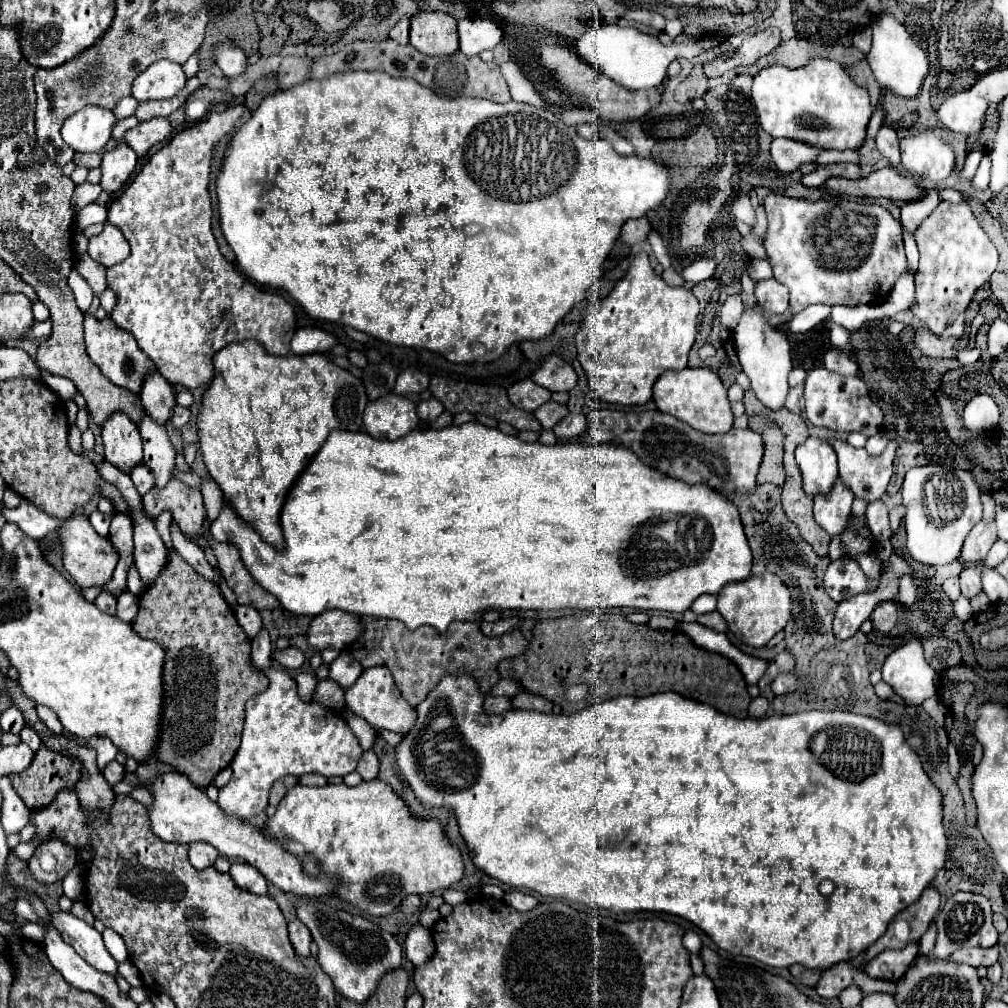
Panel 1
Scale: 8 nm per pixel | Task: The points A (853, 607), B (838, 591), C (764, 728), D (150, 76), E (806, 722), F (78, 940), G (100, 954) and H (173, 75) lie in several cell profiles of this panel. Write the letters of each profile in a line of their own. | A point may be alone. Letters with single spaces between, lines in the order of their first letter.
A
B
C E
D H
F G

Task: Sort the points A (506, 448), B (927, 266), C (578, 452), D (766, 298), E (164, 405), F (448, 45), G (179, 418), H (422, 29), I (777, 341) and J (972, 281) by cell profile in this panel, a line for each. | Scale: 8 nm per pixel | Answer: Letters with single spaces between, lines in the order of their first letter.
A C
B J
D
E
F H
G
I

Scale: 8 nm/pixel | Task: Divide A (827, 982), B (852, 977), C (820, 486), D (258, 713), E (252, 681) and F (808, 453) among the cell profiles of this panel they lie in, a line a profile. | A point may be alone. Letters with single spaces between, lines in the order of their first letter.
A B
C F
D
E

